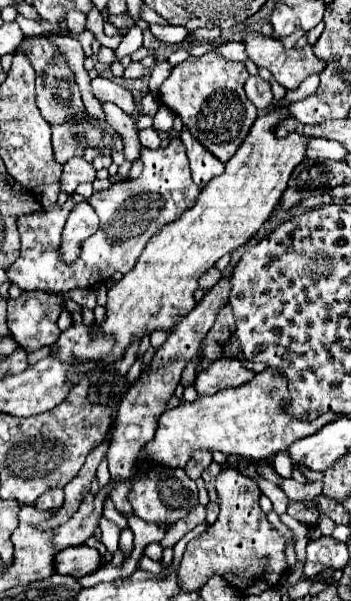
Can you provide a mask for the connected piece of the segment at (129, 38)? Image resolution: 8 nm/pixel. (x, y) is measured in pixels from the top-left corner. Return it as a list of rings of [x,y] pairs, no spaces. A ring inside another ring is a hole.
[[[134,26],[134,28],[128,30],[128,34],[122,38],[120,46],[116,48],[116,56],[118,56],[118,60],[120,60],[122,56],[126,56],[126,54],[136,52],[140,46],[142,46],[142,30],[140,30],[138,26]]]

